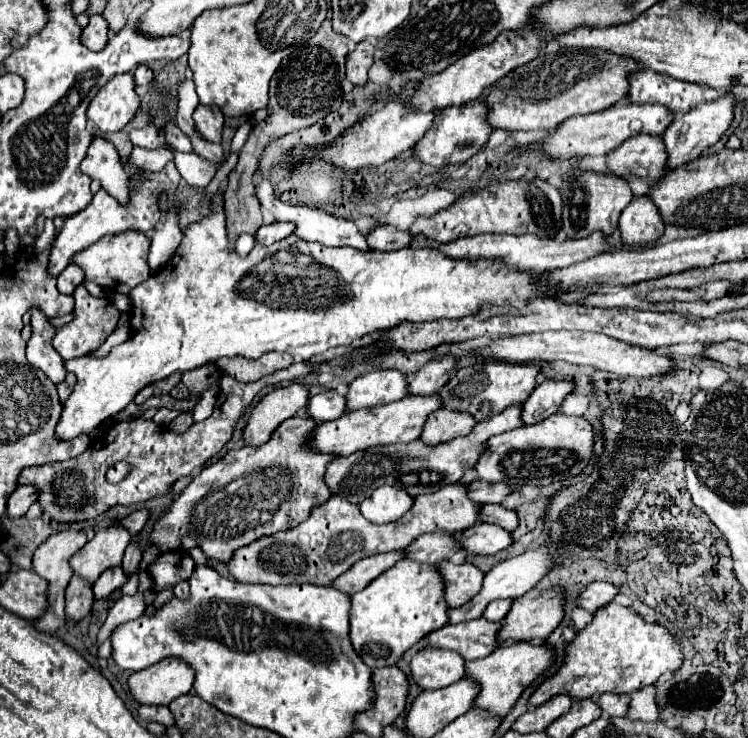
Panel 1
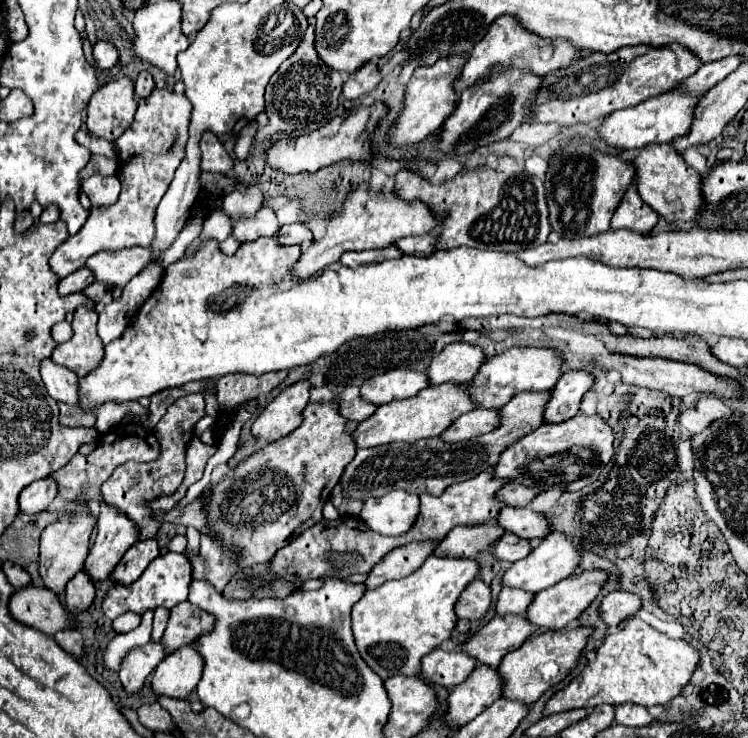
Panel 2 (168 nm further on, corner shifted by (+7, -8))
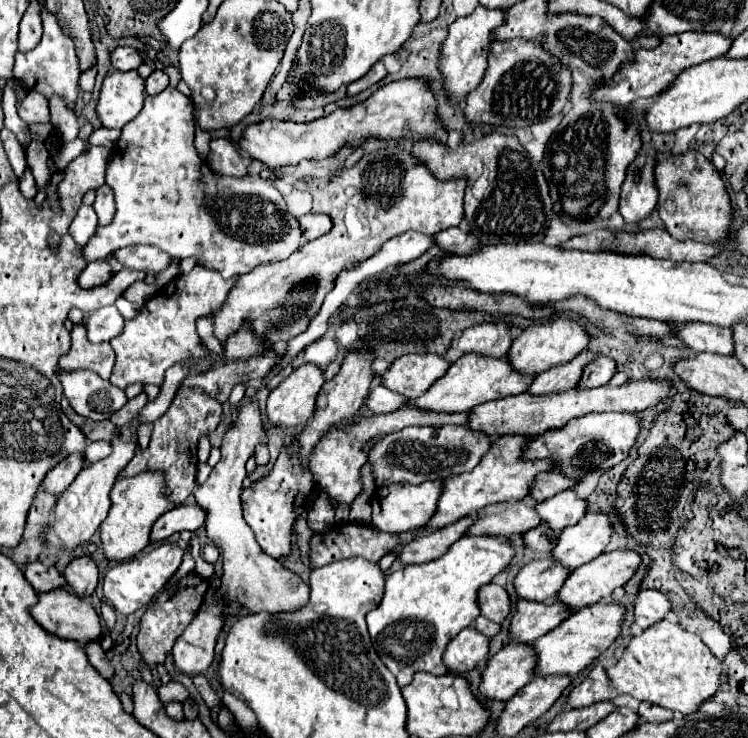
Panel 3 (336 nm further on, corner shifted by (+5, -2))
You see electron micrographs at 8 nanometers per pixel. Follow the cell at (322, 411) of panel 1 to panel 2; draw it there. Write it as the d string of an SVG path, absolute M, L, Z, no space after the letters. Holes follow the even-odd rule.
M356 398L352 402L346 402L346 400L340 400L340 412L350 418L354 424L362 422L364 418L370 418L372 412L376 412L376 404L368 404L364 402L364 398Z

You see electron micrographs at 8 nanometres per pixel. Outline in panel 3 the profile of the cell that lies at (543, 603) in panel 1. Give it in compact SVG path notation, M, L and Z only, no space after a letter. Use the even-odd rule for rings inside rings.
M614 550L608 554L600 554L598 558L582 564L582 568L576 568L574 572L570 572L570 576L564 580L562 588L558 590L558 600L562 604L570 606L572 610L592 606L592 604L608 598L616 588L624 586L636 572L638 564L640 564L640 556L632 550Z

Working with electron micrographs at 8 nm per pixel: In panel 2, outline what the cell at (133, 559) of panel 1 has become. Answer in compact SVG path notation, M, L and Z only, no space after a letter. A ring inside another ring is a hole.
M190 394L190 396L178 398L154 428L156 440L160 442L160 458L148 464L140 464L140 462L120 464L116 466L112 476L102 484L102 500L116 506L118 510L122 510L128 518L132 518L138 524L140 540L156 536L162 522L154 518L154 512L150 510L148 502L164 494L174 494L180 482L184 480L186 448L188 448L188 442L194 438L194 426L202 416L206 416L204 394Z

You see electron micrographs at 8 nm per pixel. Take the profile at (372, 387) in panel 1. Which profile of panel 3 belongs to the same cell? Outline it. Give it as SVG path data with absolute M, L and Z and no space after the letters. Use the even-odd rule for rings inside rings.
M406 354L392 362L390 370L382 376L382 386L414 400L442 378L448 366L450 362L438 354Z

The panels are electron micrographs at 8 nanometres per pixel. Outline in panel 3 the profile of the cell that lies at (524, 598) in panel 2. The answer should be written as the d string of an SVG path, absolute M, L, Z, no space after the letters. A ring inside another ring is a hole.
M538 558L538 560L532 560L530 564L526 564L518 572L518 576L514 578L514 588L516 588L518 598L522 598L522 600L548 602L548 600L556 598L556 592L564 584L564 580L566 580L568 574L570 572L566 572L566 568L558 568L558 564L550 564L550 558Z

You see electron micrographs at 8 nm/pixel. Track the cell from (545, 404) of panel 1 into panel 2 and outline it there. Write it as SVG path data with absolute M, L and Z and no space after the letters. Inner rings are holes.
M588 370L564 372L544 410L544 422L556 424L578 414L582 396L592 388L594 376Z

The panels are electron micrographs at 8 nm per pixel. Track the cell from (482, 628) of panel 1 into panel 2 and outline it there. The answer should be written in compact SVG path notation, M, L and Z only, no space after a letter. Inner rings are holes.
M496 616L472 638L468 638L460 648L466 654L474 656L480 664L498 668L502 658L508 652L520 648L534 632L538 632L538 626L532 626L526 620L526 616L512 616L512 618Z

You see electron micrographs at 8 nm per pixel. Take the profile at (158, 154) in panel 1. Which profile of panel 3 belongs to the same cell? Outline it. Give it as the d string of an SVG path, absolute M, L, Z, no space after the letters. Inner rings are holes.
M212 138L210 154L208 154L206 162L208 162L210 170L216 174L244 176L248 164L250 164L250 158L240 156L240 152L234 148L234 144L228 138Z

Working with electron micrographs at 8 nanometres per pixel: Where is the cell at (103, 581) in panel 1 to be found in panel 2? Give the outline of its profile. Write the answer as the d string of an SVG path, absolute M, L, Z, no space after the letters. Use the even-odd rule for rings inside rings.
M148 538L148 540L140 540L136 542L122 558L122 562L116 566L112 578L116 582L122 582L122 584L128 584L132 580L136 580L144 570L146 566L158 556L158 544L156 544L156 538Z

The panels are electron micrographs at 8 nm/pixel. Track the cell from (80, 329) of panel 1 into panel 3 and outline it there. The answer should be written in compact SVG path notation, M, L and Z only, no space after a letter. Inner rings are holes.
M74 324L72 328L72 348L60 356L60 368L66 370L92 370L104 380L108 380L114 366L114 350L108 342L92 344L86 338L84 324Z

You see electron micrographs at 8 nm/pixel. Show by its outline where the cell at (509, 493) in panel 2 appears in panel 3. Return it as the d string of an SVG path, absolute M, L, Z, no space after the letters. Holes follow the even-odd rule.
M542 472L536 476L536 480L530 484L530 498L532 500L548 500L550 496L568 490L576 484L576 480L566 478L558 472Z

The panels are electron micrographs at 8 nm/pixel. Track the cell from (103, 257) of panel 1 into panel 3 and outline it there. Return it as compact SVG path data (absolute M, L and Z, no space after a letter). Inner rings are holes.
M130 246L130 248L120 248L116 252L110 254L112 258L116 258L124 268L132 268L132 270L144 270L148 274L160 272L170 264L170 256L166 256L166 252L158 250L158 248L150 248L150 246Z

